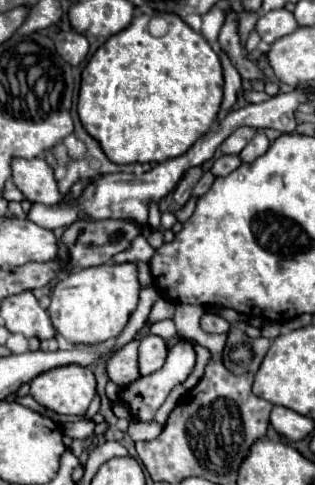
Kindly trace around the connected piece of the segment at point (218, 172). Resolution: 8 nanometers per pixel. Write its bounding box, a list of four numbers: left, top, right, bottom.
[209,155,241,177]

